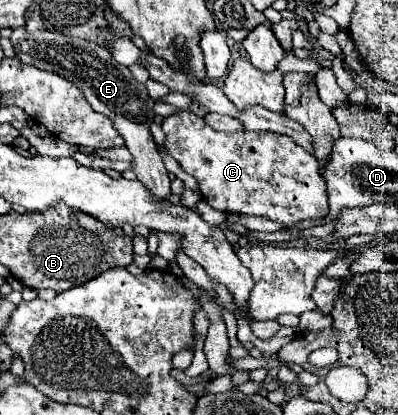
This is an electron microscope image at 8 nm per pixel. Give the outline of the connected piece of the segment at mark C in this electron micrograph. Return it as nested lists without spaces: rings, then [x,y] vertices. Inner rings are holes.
[[[181,110],[163,118],[163,132],[167,136],[165,148],[169,156],[173,156],[181,168],[191,174],[199,182],[199,190],[203,200],[221,212],[235,212],[235,214],[249,214],[249,216],[263,216],[273,222],[291,226],[307,218],[325,218],[329,214],[327,204],[327,188],[319,174],[319,164],[315,158],[301,148],[293,138],[275,132],[217,132],[205,124],[205,120],[189,110]]]

